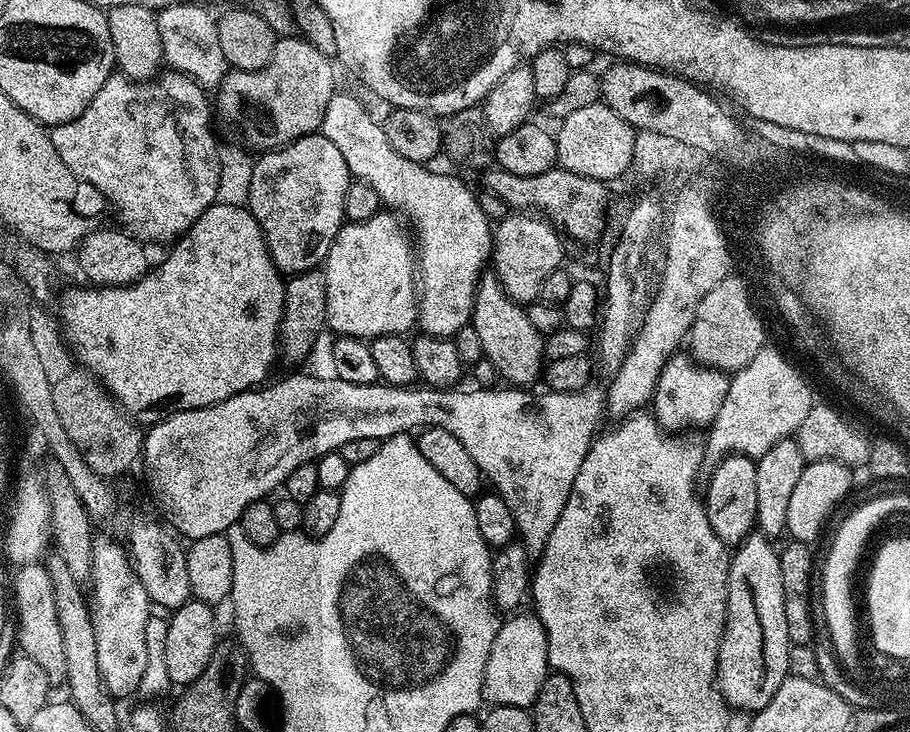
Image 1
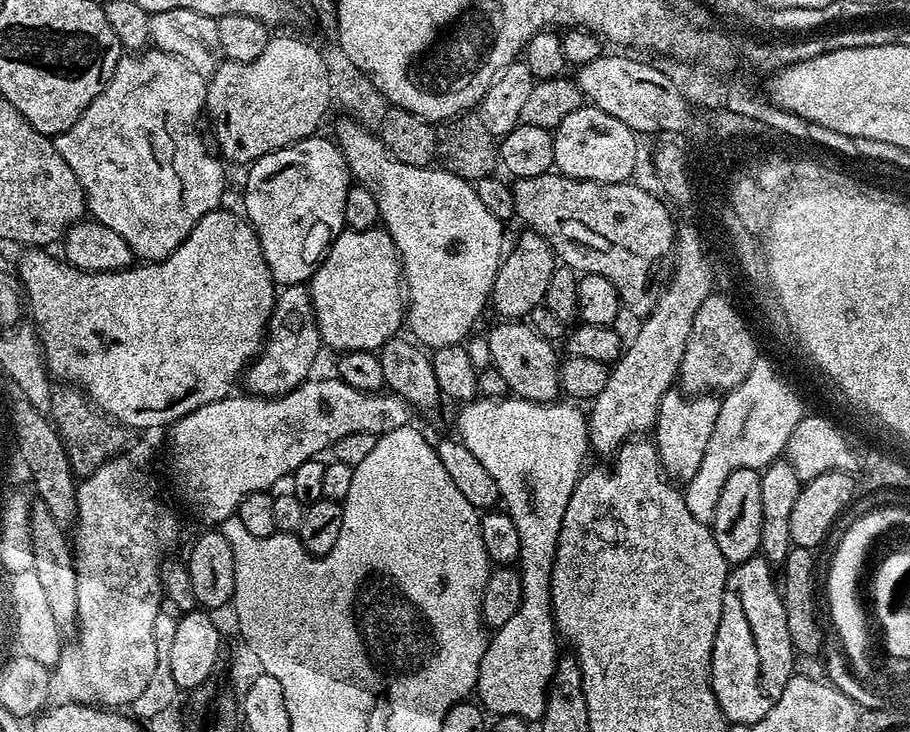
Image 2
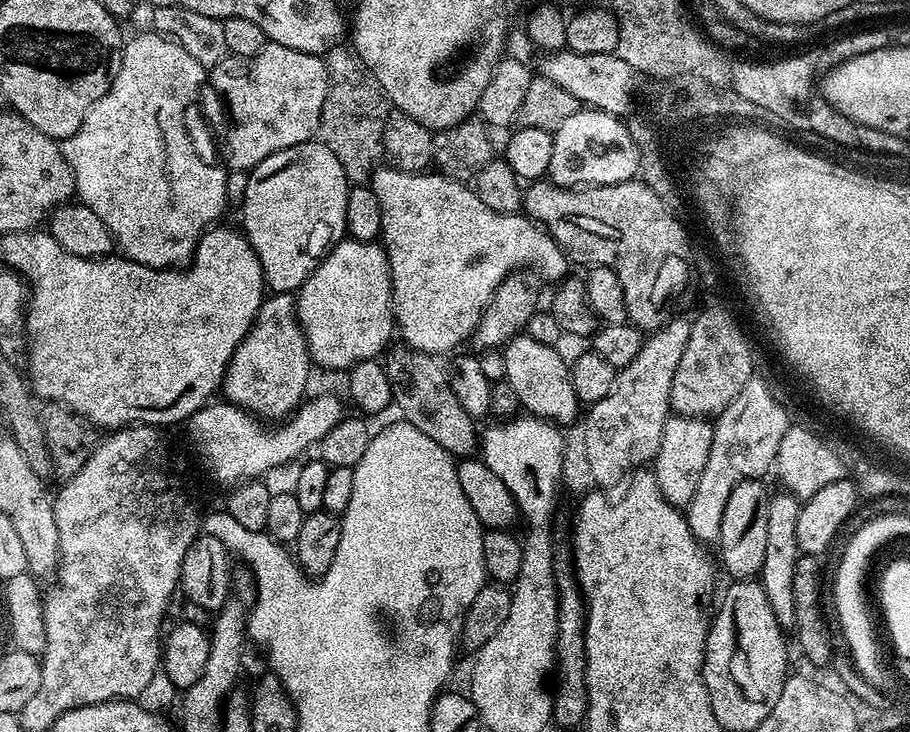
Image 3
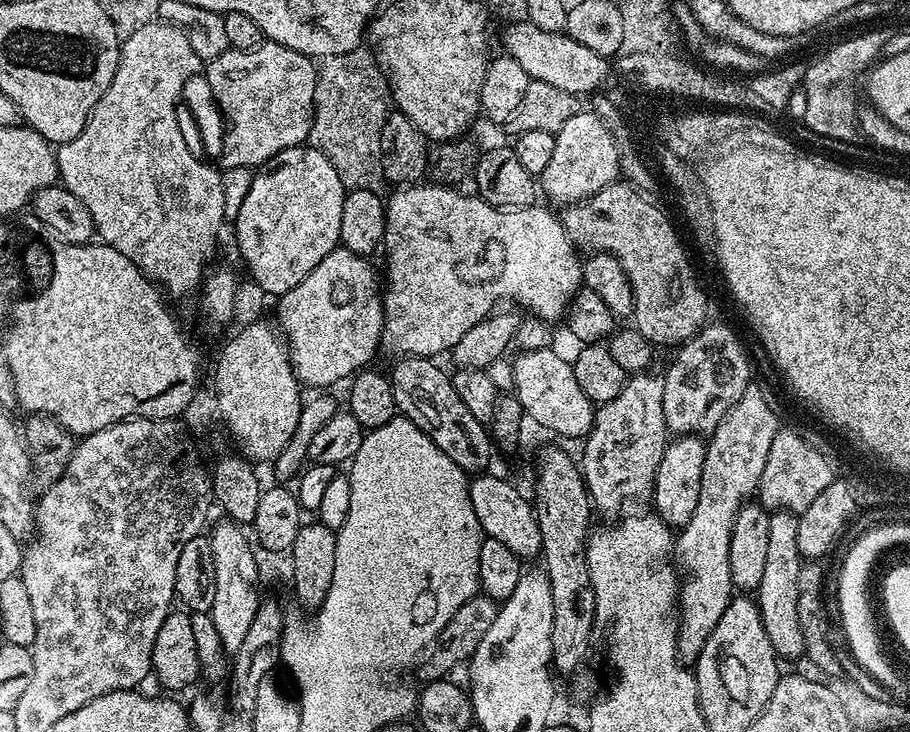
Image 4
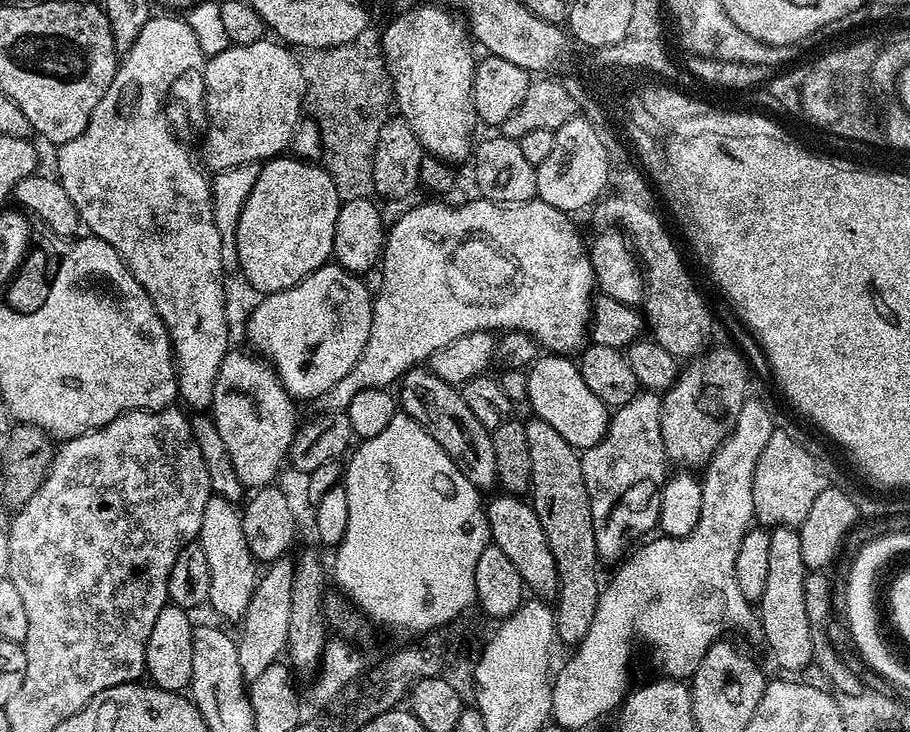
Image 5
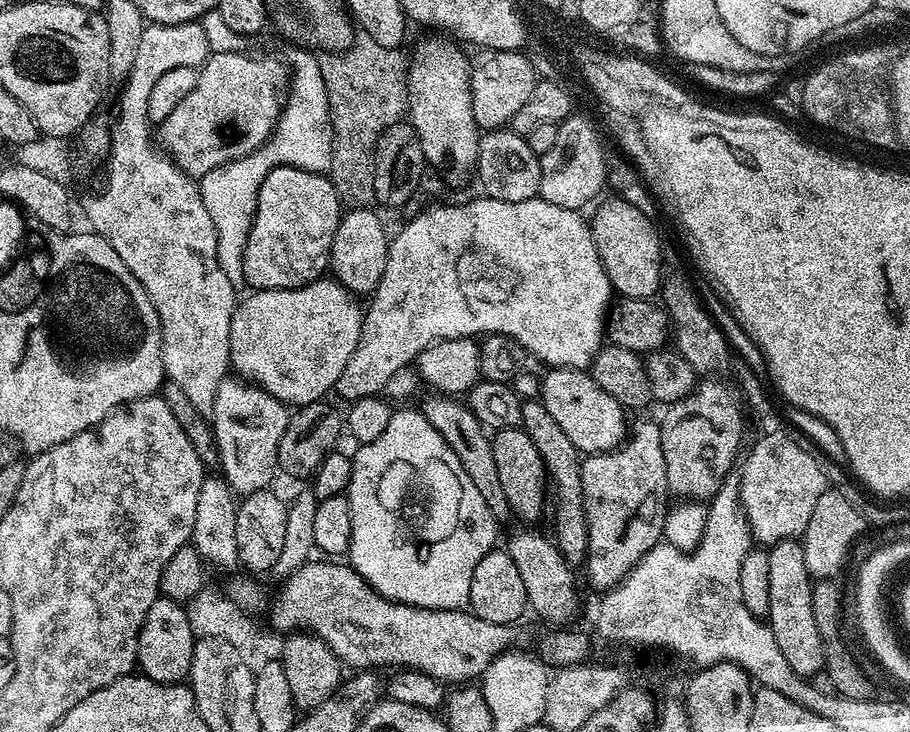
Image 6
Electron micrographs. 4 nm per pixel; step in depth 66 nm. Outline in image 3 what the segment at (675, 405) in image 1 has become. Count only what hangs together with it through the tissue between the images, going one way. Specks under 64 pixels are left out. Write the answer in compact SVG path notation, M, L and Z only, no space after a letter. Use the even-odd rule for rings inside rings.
M672 414L662 430L662 442L654 461L654 475L662 498L678 509L687 509L690 498L694 498L694 490L698 490L702 470L706 470L706 458L710 458L712 429L713 425L707 419Z

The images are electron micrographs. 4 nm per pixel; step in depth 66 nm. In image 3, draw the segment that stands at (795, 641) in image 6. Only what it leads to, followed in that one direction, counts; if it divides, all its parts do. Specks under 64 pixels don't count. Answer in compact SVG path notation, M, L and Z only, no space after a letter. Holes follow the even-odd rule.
M776 490L768 497L766 506L766 555L762 558L762 570L758 577L762 590L770 602L770 610L781 628L795 629L794 618L794 566L802 555L798 546L798 514L801 501L783 490Z

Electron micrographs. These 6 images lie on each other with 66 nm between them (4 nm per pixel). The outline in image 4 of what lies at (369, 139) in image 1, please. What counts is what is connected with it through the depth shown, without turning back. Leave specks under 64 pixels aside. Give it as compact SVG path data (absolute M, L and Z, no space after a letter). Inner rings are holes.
M417 182L411 186L400 186L395 189L396 192L392 197L387 197L386 207L384 209L384 239L382 241L382 252L388 255L388 284L386 280L386 287L382 292L382 299L384 301L384 335L382 337L383 343L385 345L389 344L397 354L403 354L404 356L424 356L436 358L439 357L439 352L447 353L452 349L453 346L458 342L458 338L462 338L462 334L466 334L466 330L470 330L470 326L478 326L478 322L482 322L490 313L497 307L496 304L499 300L513 300L516 305L519 306L525 313L537 316L539 320L546 320L549 322L556 322L556 319L563 317L568 311L568 305L571 304L574 297L576 297L577 292L580 291L582 287L582 281L584 279L584 269L582 267L581 257L576 257L578 255L578 249L575 244L573 244L572 239L566 234L564 229L564 223L559 215L556 216L552 212L547 212L546 209L540 208L541 206L533 206L530 208L495 208L492 204L486 203L486 201L480 199L479 195L471 194L472 196L467 196L466 193L460 192L464 190L457 190L452 186L445 186L443 184L434 184L431 182Z

